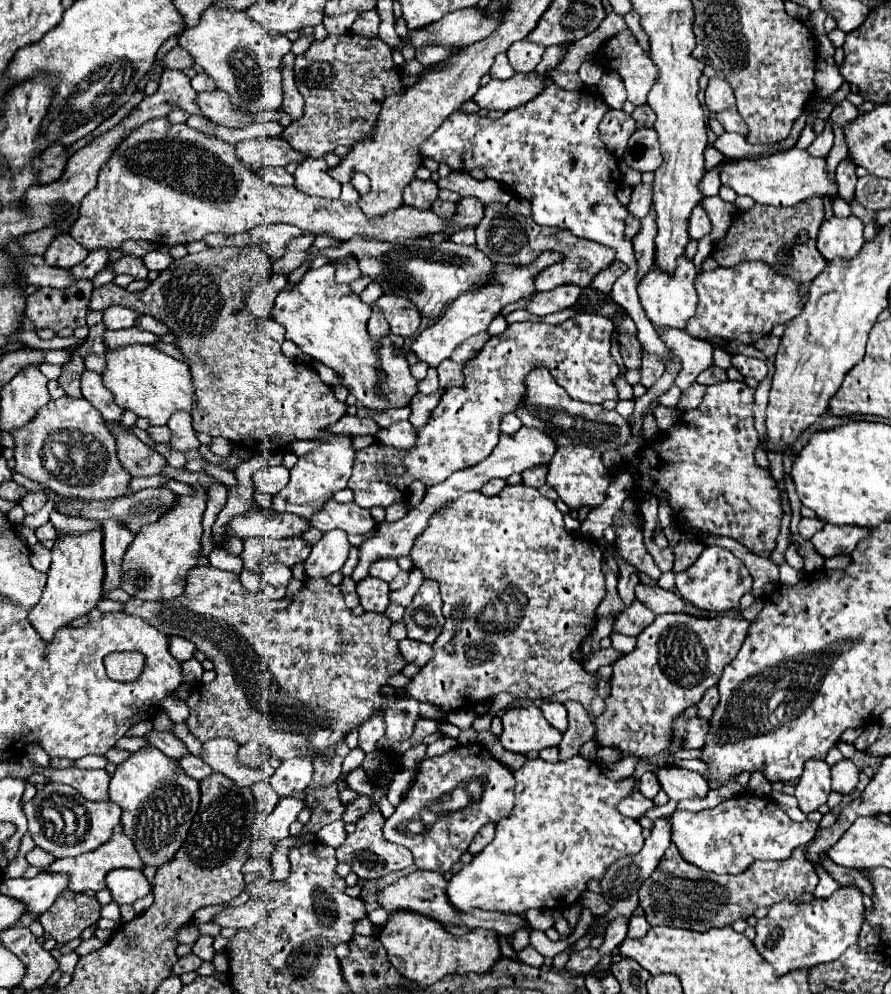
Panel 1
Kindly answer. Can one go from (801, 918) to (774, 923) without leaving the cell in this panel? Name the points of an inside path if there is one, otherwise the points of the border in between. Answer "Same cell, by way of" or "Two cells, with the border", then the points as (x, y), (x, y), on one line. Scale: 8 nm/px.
Same cell, by way of (787, 923)

